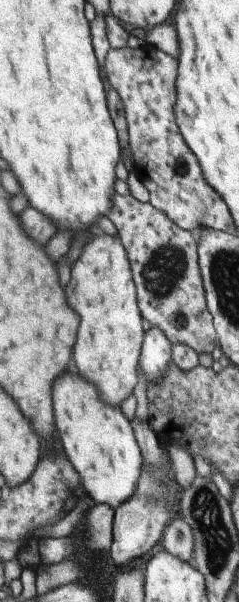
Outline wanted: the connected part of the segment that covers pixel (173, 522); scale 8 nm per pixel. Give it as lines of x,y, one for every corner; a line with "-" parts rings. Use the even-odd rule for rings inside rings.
178,513
167,522
161,535
161,546
163,551
177,556
181,562
193,563
193,534

